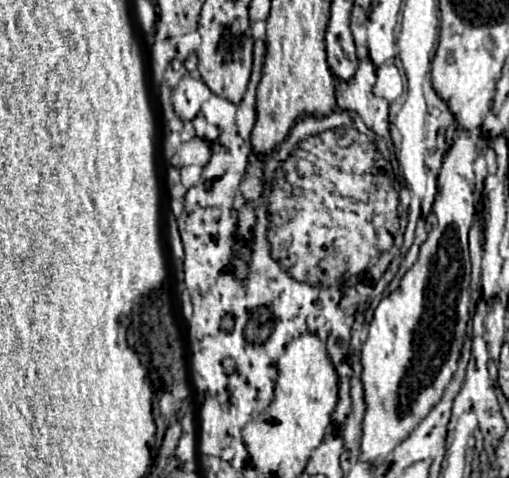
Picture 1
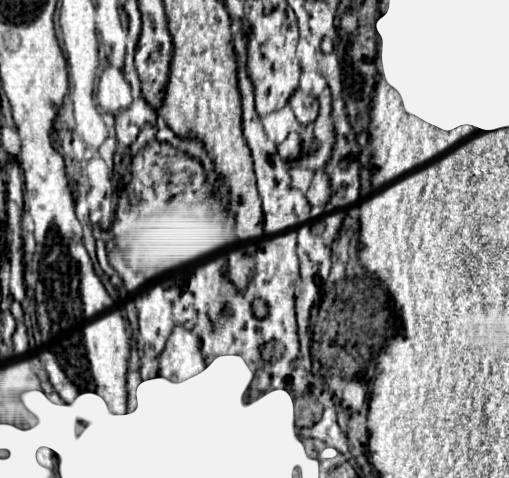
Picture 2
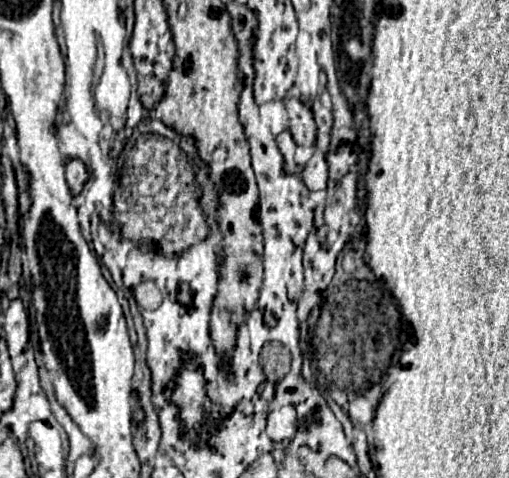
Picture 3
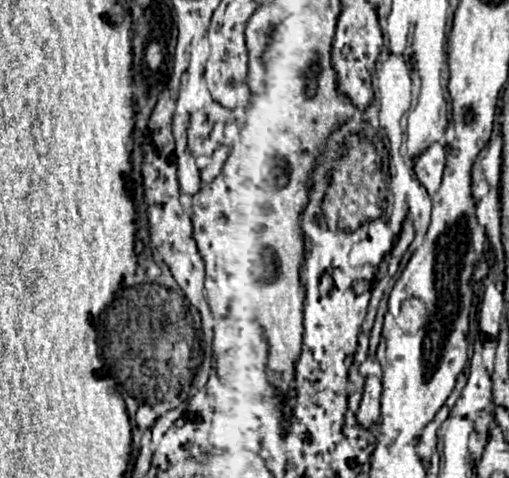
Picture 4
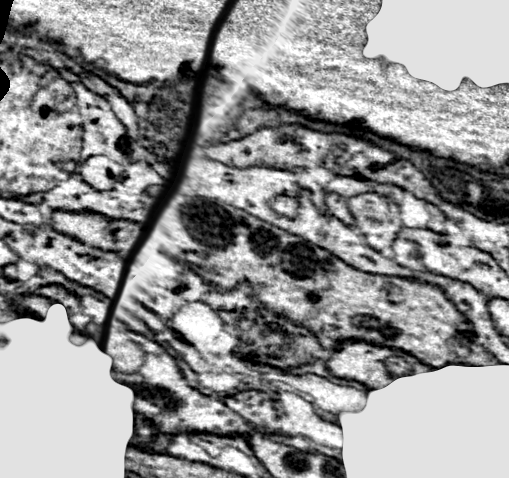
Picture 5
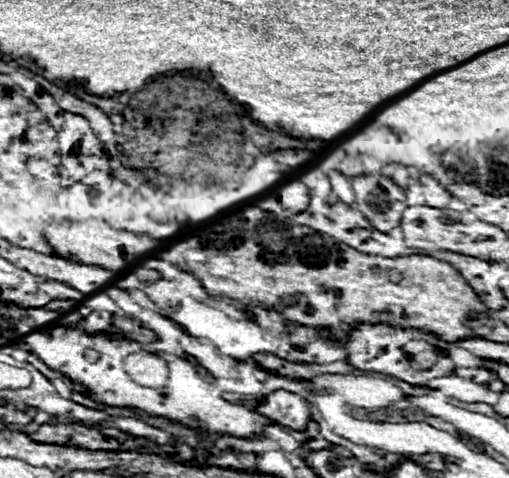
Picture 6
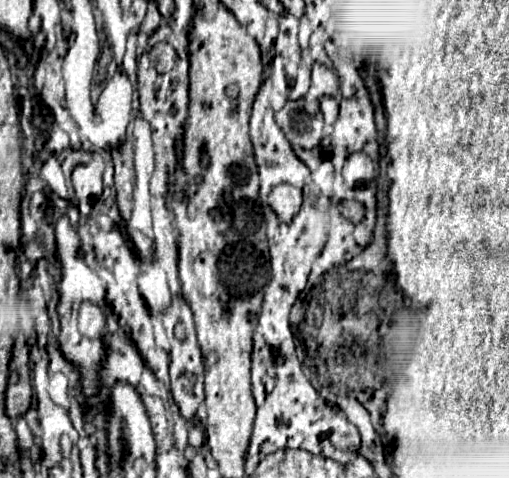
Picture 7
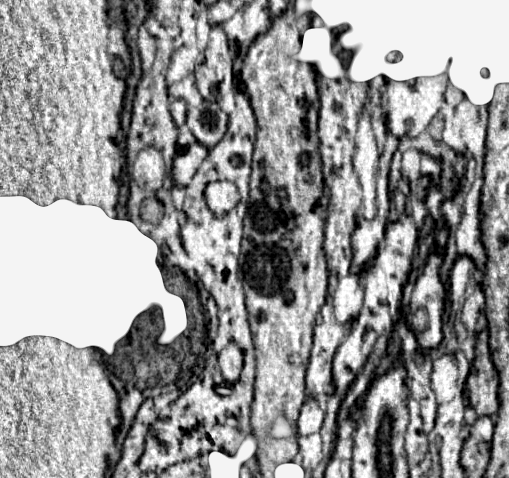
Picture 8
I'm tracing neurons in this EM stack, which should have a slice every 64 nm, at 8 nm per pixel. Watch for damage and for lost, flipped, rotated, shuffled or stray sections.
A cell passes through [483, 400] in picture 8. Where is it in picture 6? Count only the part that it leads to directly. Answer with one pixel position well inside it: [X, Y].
[77, 435]

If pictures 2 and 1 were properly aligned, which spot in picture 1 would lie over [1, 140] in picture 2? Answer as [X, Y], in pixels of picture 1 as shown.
[502, 134]

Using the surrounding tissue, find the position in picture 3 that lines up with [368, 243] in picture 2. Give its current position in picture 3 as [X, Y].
[373, 253]

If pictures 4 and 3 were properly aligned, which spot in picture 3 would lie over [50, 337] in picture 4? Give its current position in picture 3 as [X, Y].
[457, 329]

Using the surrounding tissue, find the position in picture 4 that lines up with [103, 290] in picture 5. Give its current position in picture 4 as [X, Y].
[338, 371]

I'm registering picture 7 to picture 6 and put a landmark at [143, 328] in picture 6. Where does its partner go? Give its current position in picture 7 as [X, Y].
[130, 329]

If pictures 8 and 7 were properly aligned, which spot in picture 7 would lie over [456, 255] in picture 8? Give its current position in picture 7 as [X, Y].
[52, 255]

